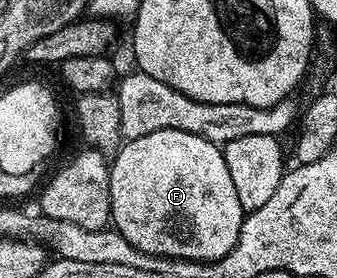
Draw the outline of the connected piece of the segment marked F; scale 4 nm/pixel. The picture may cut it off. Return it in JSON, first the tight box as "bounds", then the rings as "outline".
{"bounds":[110,130,245,260],"outline":[[[154,130],[154,134],[146,134],[142,138],[124,140],[120,151],[110,160],[110,202],[112,203],[112,224],[117,232],[122,233],[126,242],[130,242],[138,250],[149,252],[155,256],[166,256],[173,260],[220,260],[238,242],[238,234],[242,230],[245,210],[242,202],[238,202],[238,194],[234,191],[234,181],[230,179],[230,170],[226,170],[226,158],[221,145],[210,142],[198,134],[186,134],[186,130]]]}

